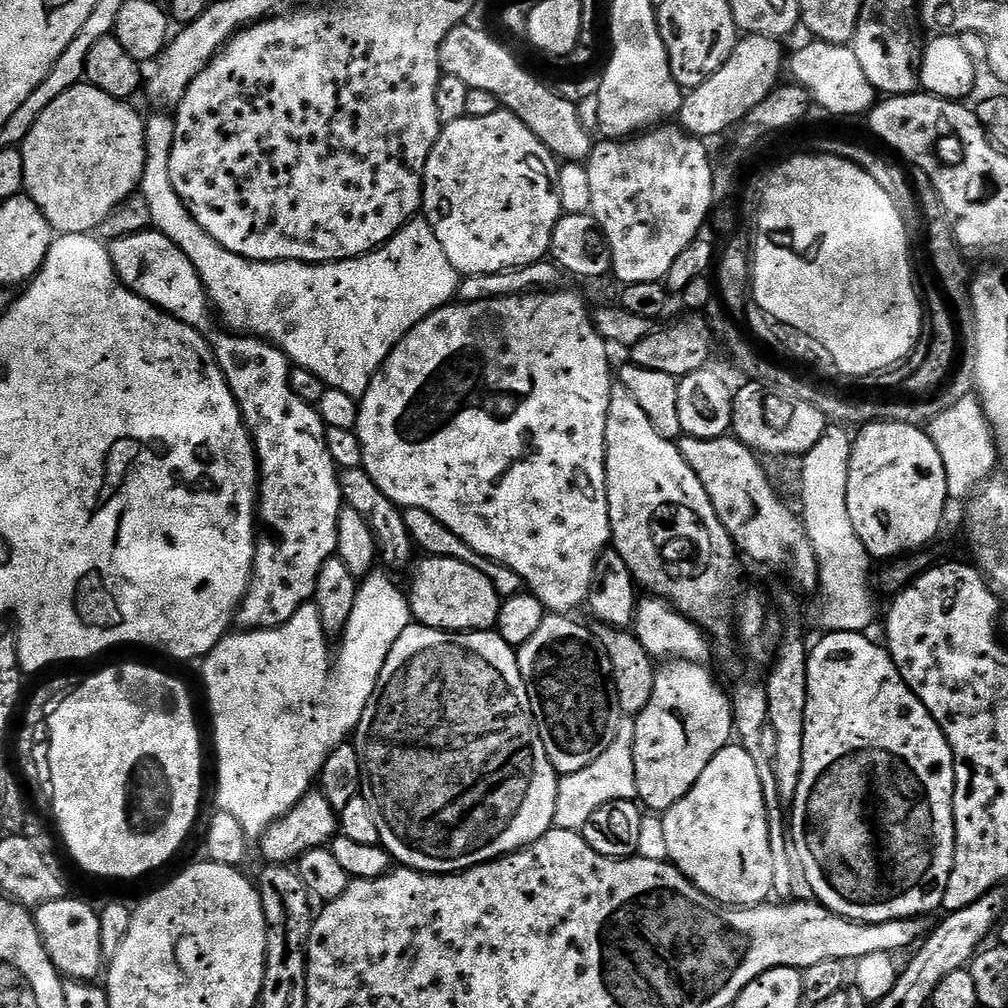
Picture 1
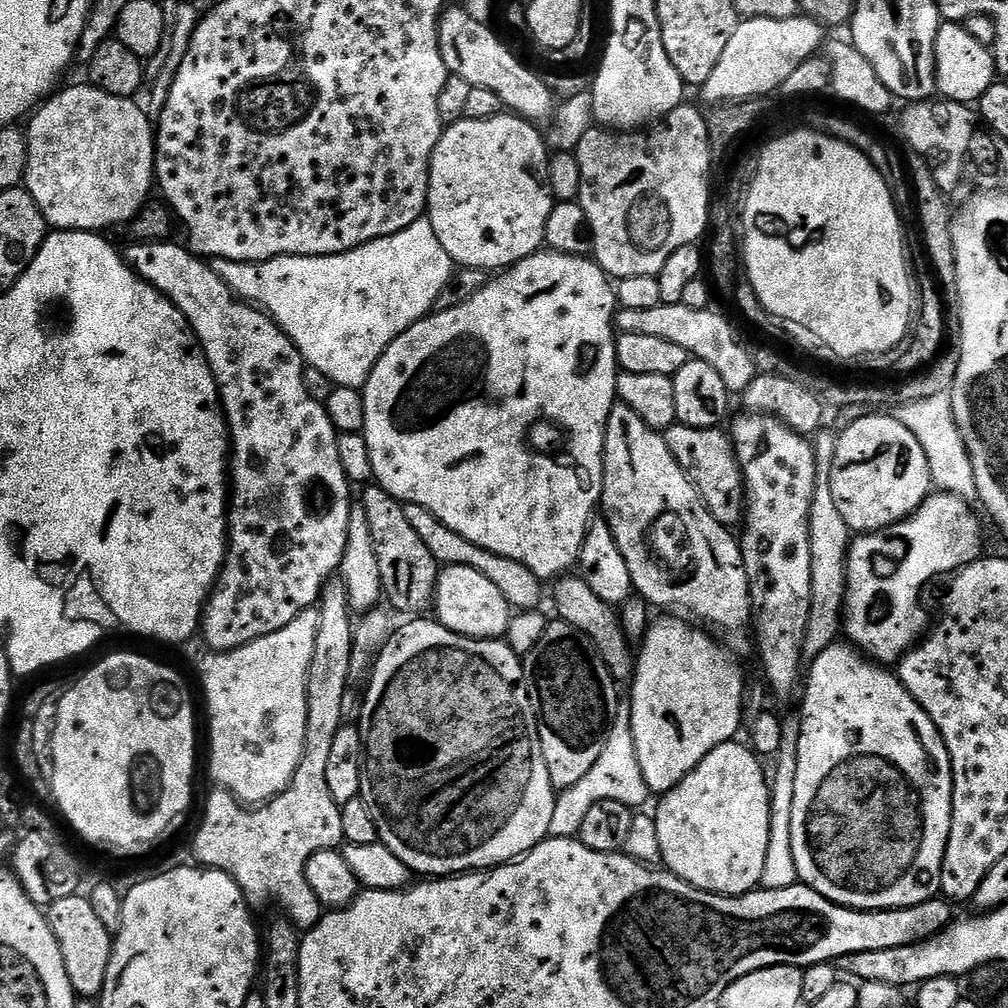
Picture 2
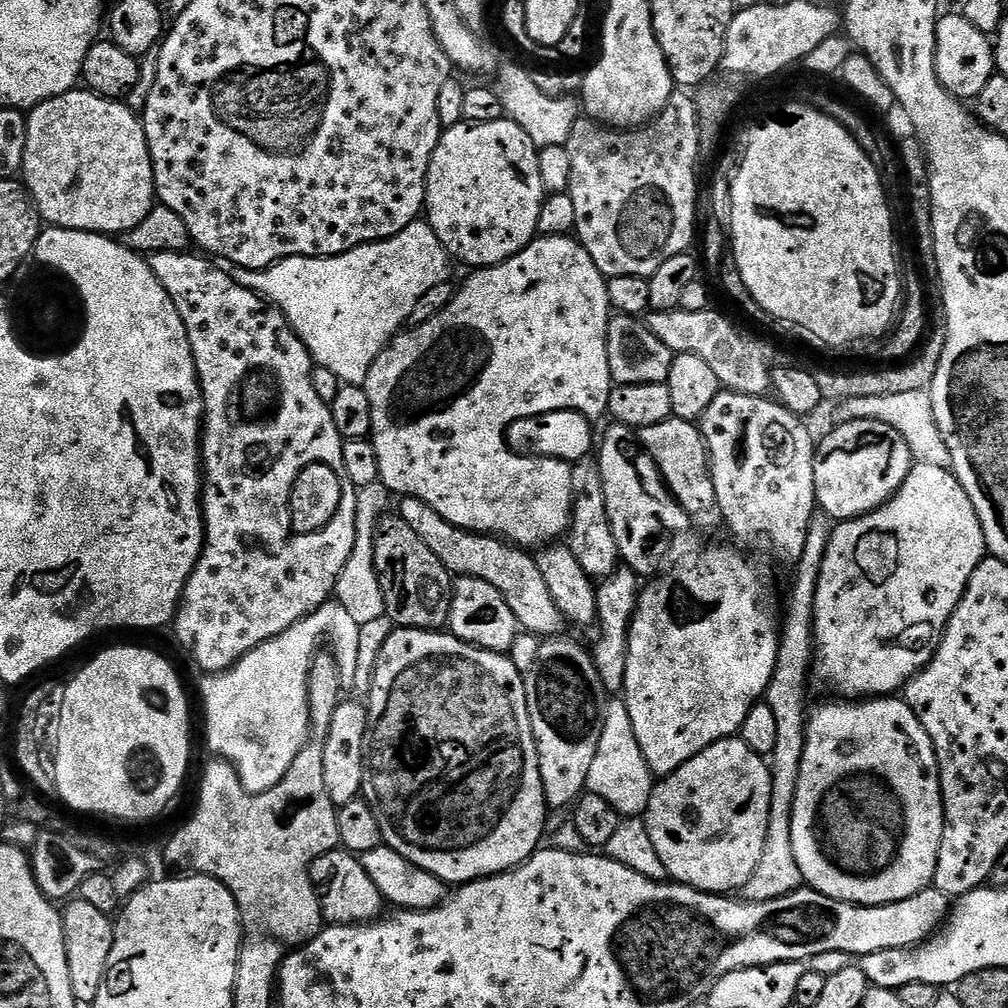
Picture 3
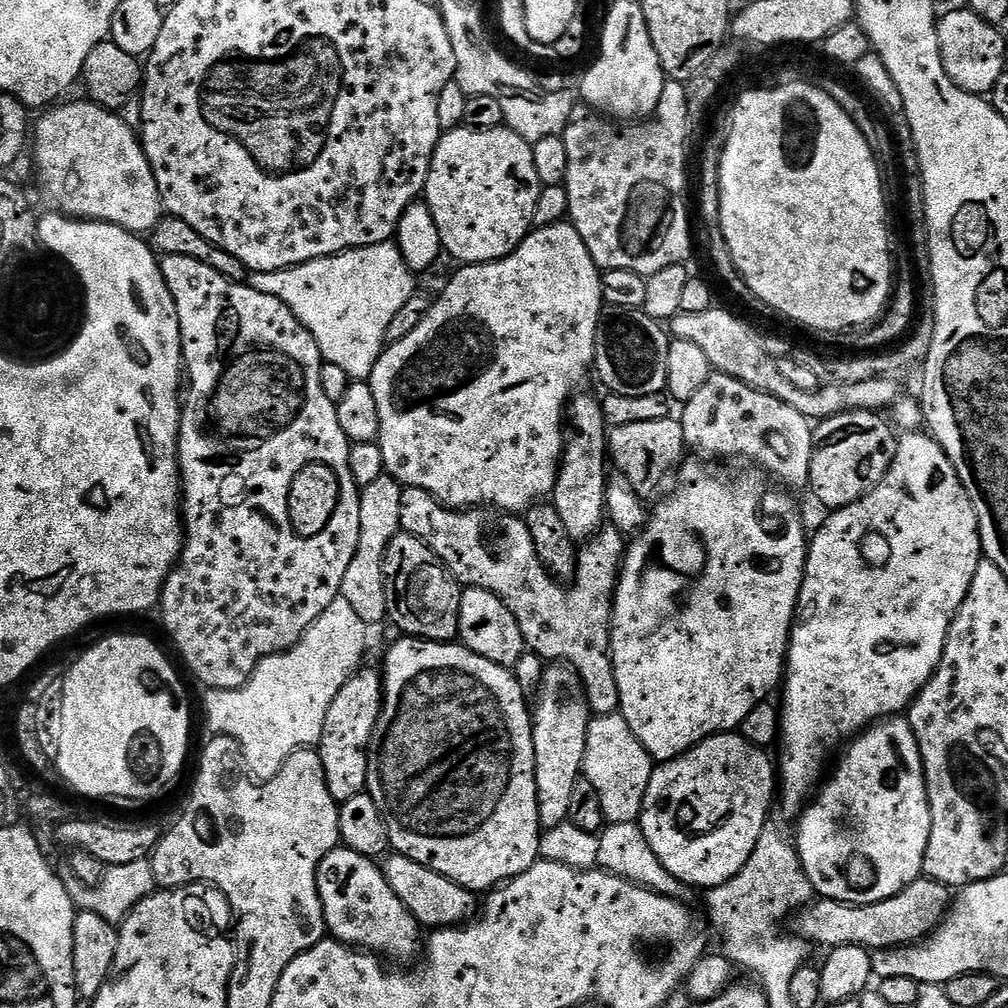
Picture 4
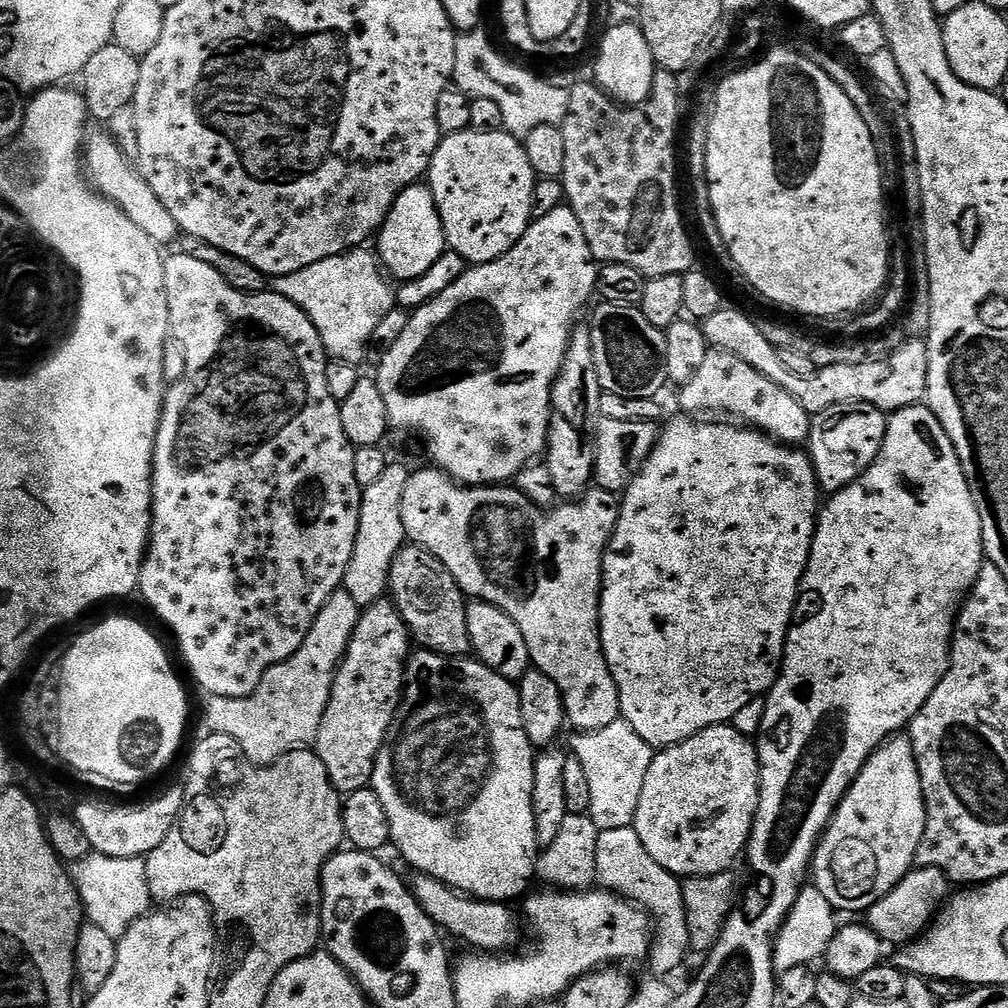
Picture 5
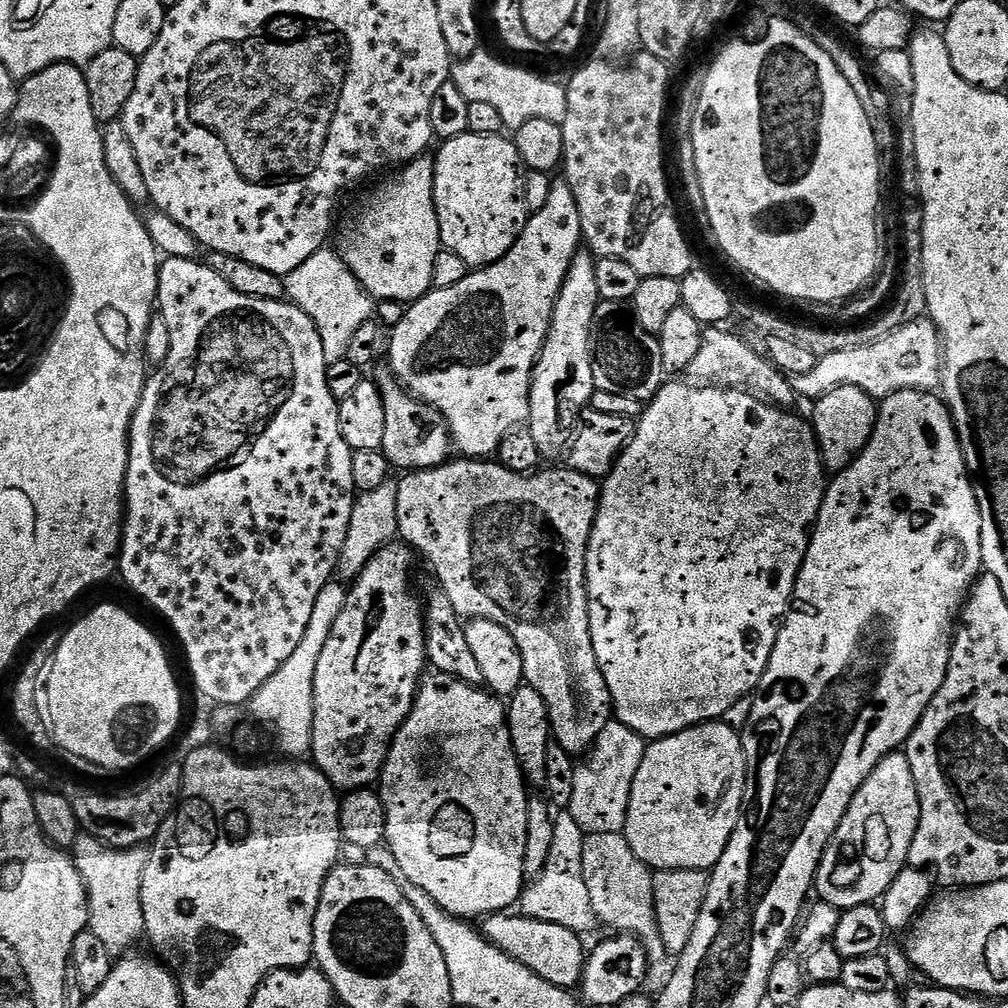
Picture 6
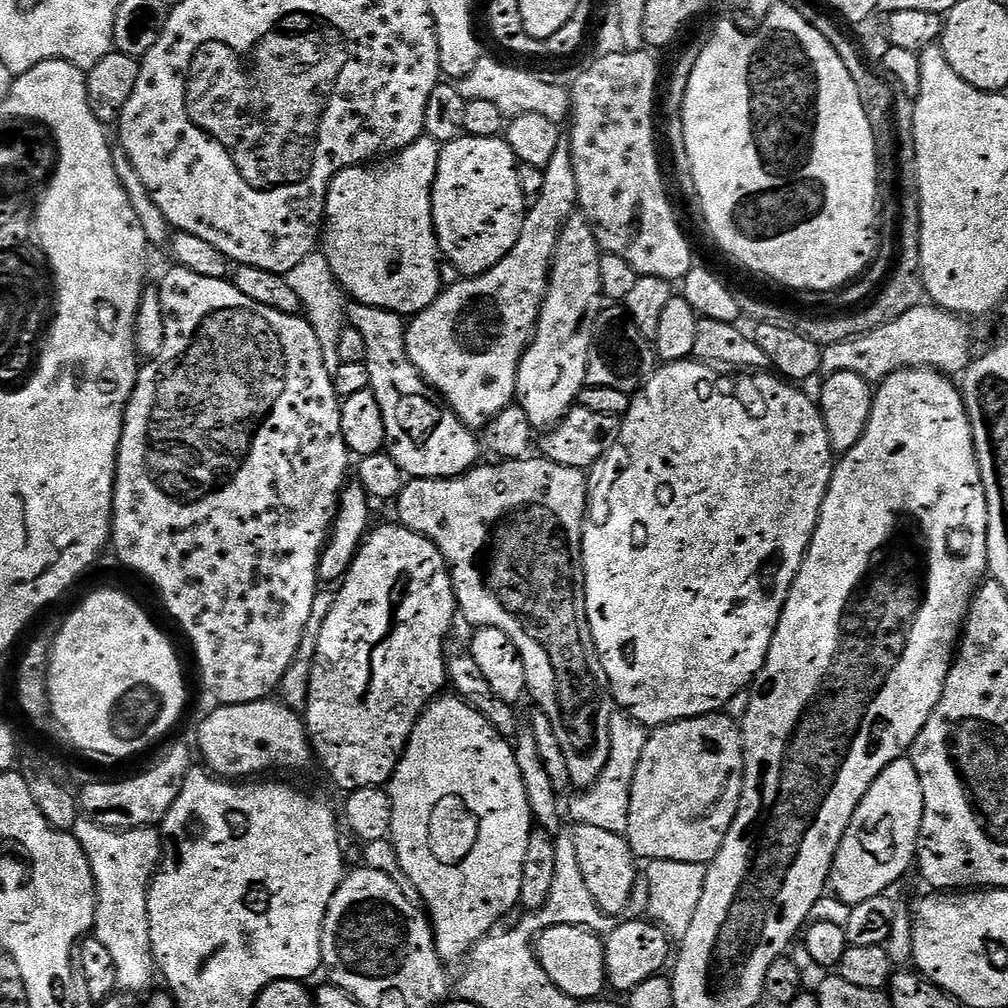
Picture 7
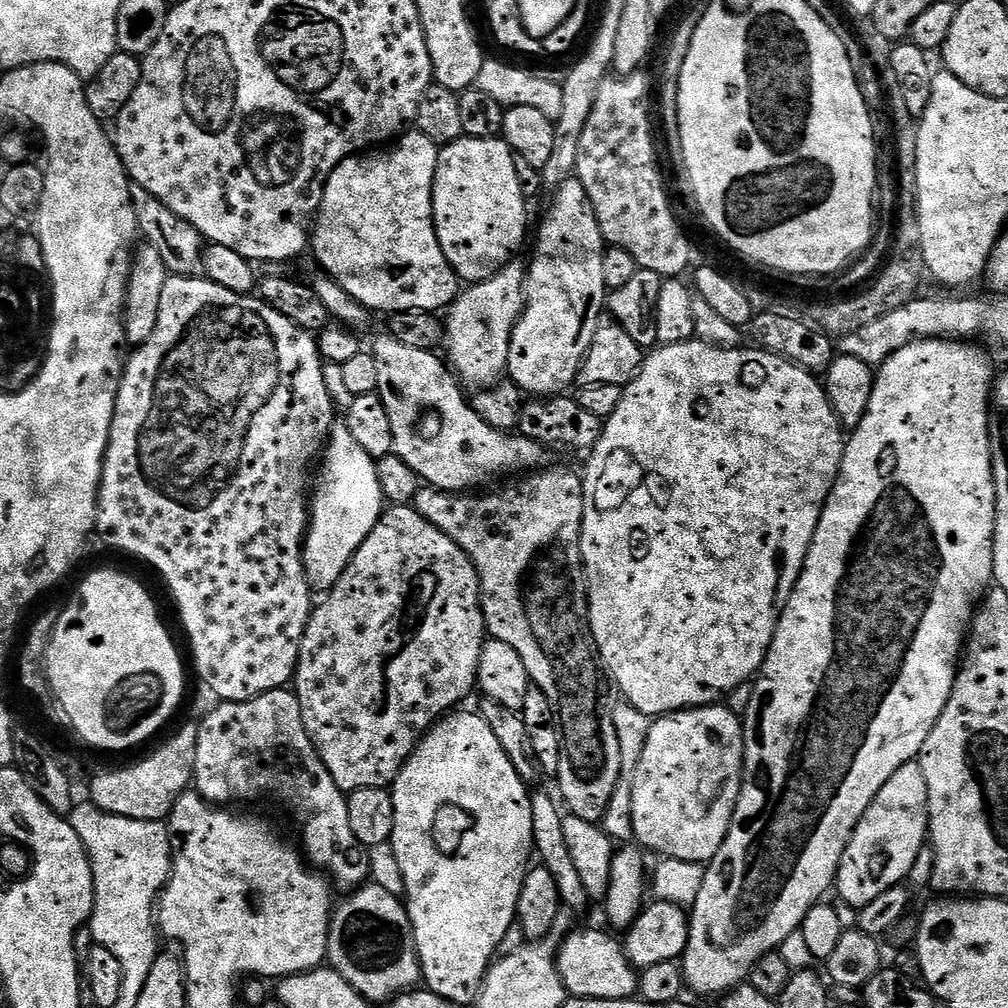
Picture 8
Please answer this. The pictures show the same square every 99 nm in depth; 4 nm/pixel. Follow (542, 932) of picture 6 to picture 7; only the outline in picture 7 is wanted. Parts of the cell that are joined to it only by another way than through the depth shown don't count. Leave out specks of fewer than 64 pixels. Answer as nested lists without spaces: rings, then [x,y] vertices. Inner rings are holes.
[[[578,925],[554,926],[534,941],[536,957],[550,981],[577,1002],[595,1000],[605,991],[608,967],[604,961],[604,940]]]

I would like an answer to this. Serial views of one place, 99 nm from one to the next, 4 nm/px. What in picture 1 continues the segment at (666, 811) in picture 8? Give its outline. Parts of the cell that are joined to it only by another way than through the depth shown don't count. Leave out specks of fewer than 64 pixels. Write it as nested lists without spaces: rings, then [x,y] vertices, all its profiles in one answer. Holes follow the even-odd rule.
[[[729,743],[702,770],[702,778],[677,804],[663,813],[668,860],[699,892],[730,908],[752,908],[769,899],[776,884],[776,860],[772,857],[772,832],[768,829],[768,808],[764,805],[764,784],[754,758],[739,743]]]

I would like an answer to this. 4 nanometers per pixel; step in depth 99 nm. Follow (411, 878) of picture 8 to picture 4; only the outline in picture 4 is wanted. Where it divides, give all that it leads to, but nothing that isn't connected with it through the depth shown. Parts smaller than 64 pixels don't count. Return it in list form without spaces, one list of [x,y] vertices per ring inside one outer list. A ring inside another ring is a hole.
[[[404,636],[392,644],[384,656],[382,679],[384,681],[384,708],[376,723],[372,742],[368,746],[368,795],[378,802],[388,827],[389,845],[399,855],[414,858],[430,870],[438,870],[446,878],[458,882],[458,886],[469,888],[477,894],[487,893],[503,886],[515,876],[521,876],[534,866],[540,856],[542,829],[538,818],[538,794],[536,793],[536,767],[534,766],[534,738],[532,737],[532,713],[522,686],[515,675],[501,664],[490,662],[465,648],[459,642],[443,644],[437,640],[420,640],[416,636]]]

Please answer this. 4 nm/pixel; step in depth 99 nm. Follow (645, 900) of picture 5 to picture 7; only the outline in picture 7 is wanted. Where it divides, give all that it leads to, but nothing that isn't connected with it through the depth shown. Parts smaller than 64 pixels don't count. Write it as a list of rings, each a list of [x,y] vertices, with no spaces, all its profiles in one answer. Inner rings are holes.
[[[576,824],[571,833],[575,853],[578,854],[579,869],[582,870],[591,897],[608,916],[623,917],[627,913],[624,911],[632,900],[632,891],[635,890],[636,884],[638,888],[638,861],[632,855],[627,839],[621,833],[585,824]]]

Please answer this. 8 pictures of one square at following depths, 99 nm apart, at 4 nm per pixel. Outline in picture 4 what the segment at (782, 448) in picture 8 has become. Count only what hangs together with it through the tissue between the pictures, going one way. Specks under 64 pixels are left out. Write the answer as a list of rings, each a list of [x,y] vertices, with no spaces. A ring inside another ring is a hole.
[[[704,464],[683,465],[679,473],[680,484],[656,509],[651,509],[642,531],[636,540],[627,545],[620,570],[620,581],[616,584],[616,602],[612,605],[612,665],[614,678],[618,682],[620,715],[630,722],[630,730],[646,746],[653,761],[673,760],[683,752],[701,744],[706,738],[719,736],[722,732],[739,729],[740,723],[754,710],[754,706],[765,703],[772,691],[781,687],[786,675],[788,642],[792,639],[792,625],[800,603],[800,587],[804,581],[804,567],[808,561],[809,533],[804,533],[804,520],[796,504],[787,496],[783,487],[777,486],[763,471],[748,470],[731,484]]]

